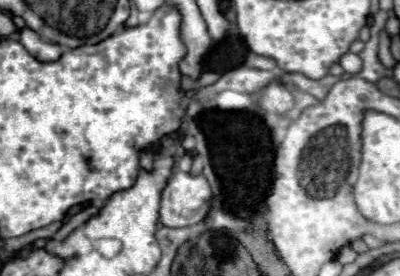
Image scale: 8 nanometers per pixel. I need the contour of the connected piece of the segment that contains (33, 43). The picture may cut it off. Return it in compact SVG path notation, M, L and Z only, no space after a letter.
M30 28L20 30L20 42L24 44L24 48L42 62L54 62L62 56L62 48L58 44L52 42L44 42L36 32L32 32Z

